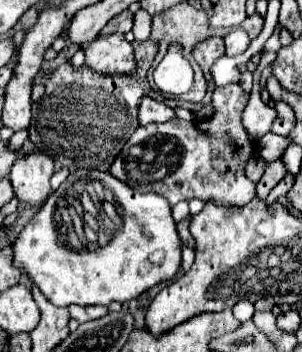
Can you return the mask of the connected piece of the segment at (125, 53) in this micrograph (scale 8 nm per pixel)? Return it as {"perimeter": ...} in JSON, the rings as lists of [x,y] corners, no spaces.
{"perimeter":[[[121,33],[97,37],[85,49],[85,65],[103,75],[137,75],[135,55],[131,43],[123,39]]]}

